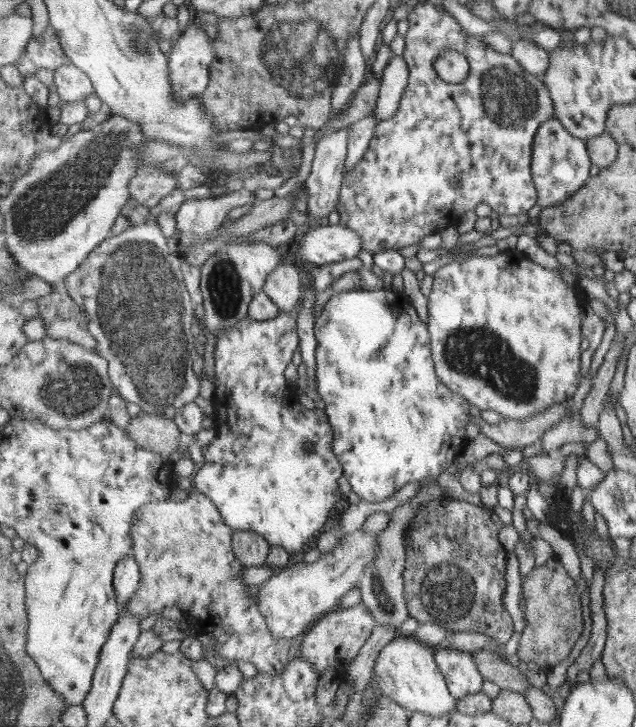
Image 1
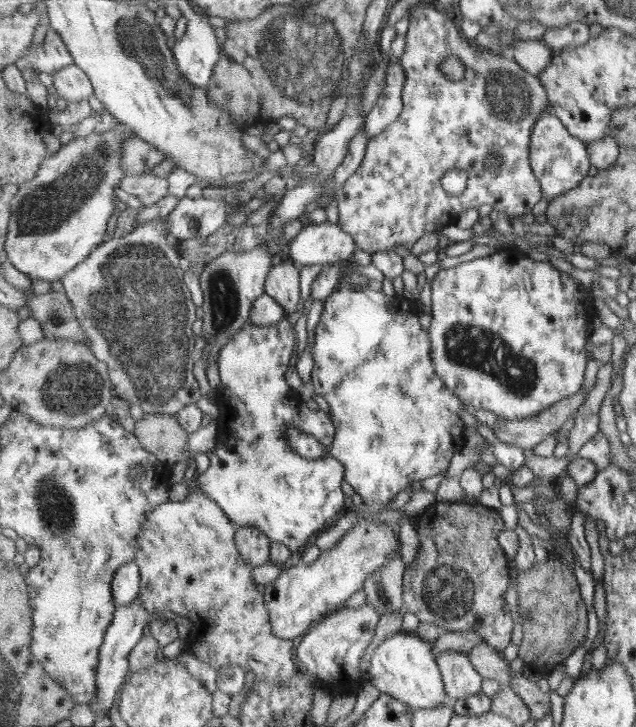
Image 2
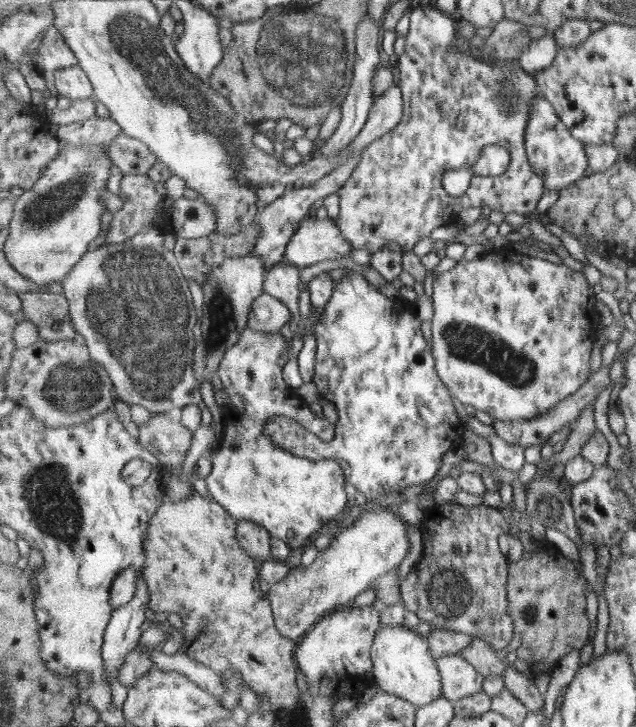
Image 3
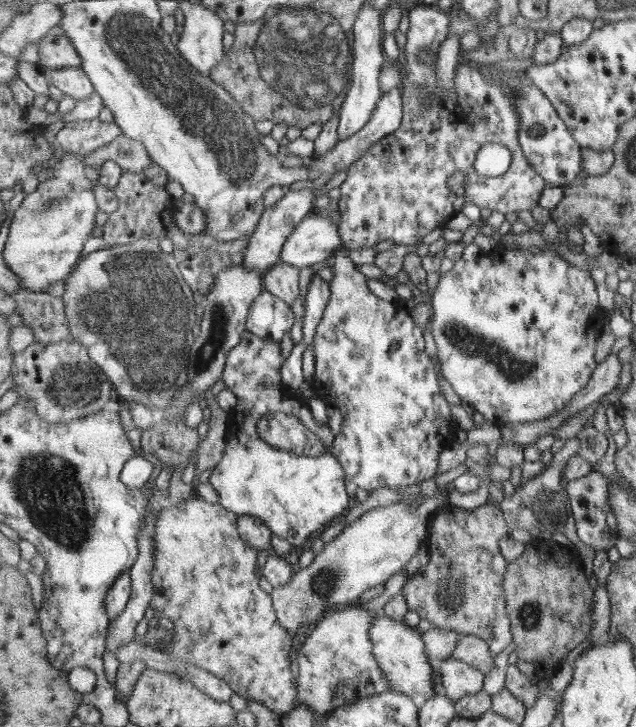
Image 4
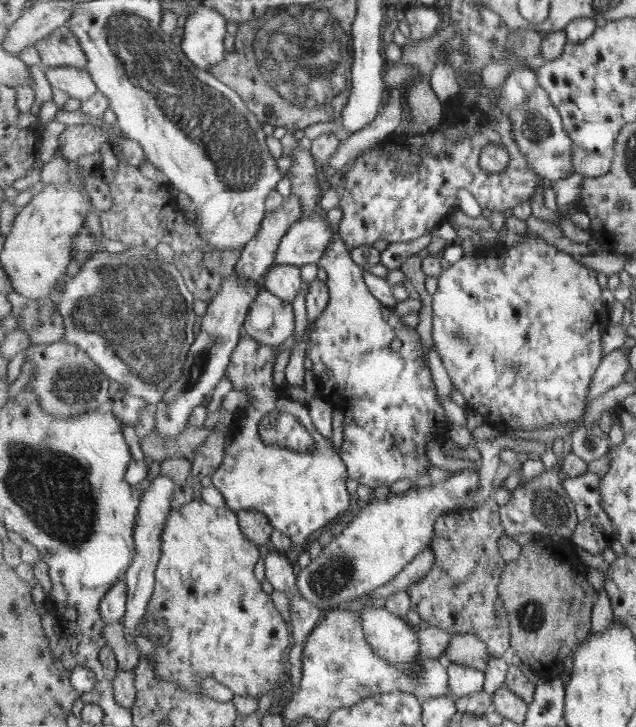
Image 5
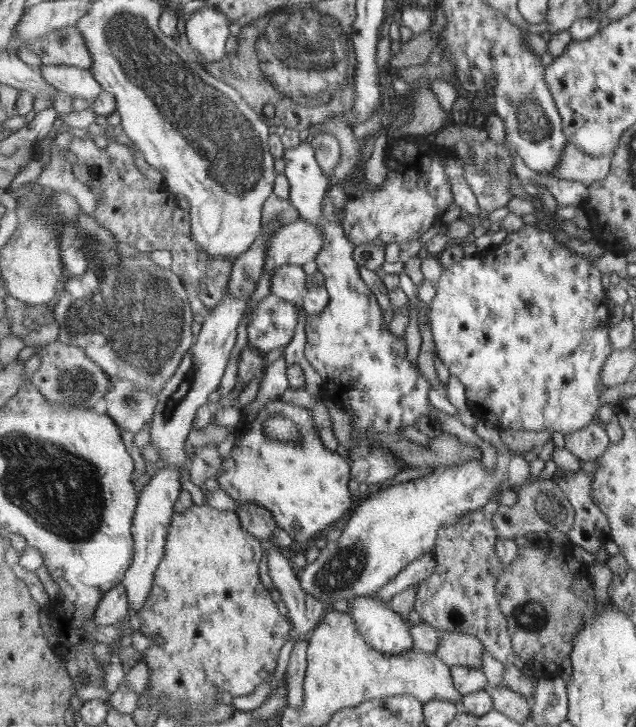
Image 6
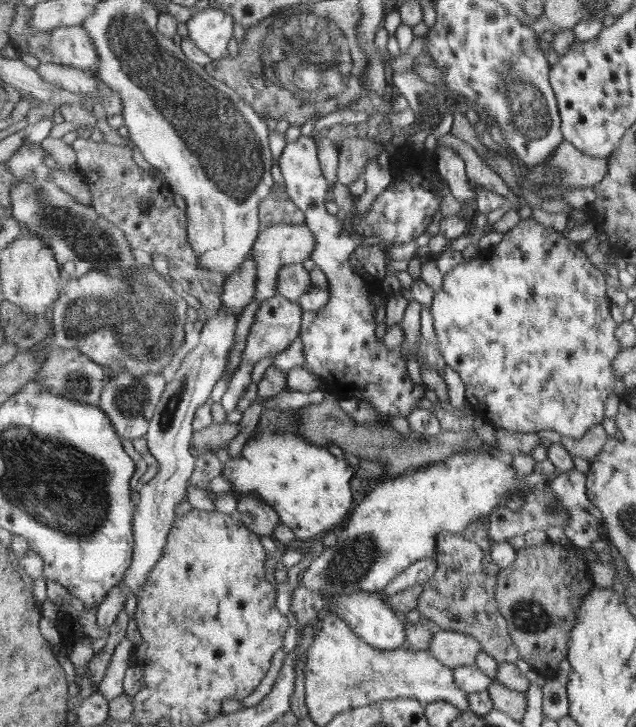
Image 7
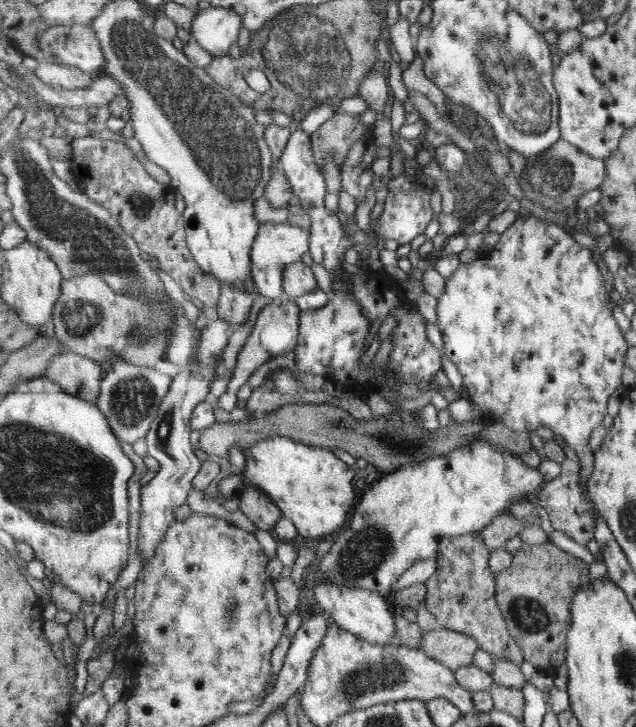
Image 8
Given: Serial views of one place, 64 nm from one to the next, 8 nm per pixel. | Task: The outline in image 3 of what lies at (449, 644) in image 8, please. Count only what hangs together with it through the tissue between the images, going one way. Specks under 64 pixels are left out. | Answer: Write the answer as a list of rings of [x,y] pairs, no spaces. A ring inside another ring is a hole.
[[[477,637],[460,654],[465,660],[471,662],[485,678],[493,675],[503,677],[506,674],[506,668],[509,666],[505,659],[501,659],[500,652],[495,650],[489,642]]]

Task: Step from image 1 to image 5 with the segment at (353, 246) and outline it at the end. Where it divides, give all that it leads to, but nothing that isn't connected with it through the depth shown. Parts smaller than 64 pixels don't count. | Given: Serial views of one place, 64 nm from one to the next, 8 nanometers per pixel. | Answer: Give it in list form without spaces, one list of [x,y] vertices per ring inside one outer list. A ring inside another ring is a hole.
[[[317,214],[313,217],[300,218],[291,226],[283,242],[279,244],[276,265],[291,265],[295,267],[306,264],[318,265],[318,262],[327,254],[335,231],[331,230]]]

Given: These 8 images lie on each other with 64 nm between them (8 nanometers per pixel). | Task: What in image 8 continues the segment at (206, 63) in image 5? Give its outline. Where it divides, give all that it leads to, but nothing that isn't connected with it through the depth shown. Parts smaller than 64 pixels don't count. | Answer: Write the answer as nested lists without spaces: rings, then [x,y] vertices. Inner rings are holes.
[[[210,6],[200,10],[193,21],[193,39],[213,58],[228,56],[243,28],[243,18],[229,9]]]

